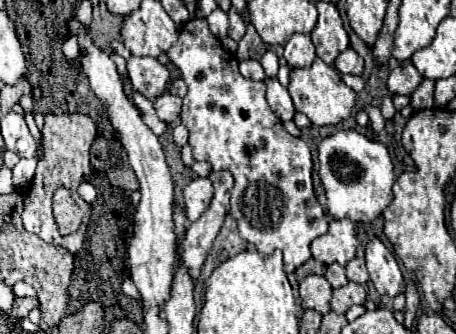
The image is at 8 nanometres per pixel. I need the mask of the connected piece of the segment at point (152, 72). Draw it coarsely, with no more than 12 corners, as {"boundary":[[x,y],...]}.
{"boundary":[[127,57],[135,91],[155,99],[169,71],[155,57]]}

